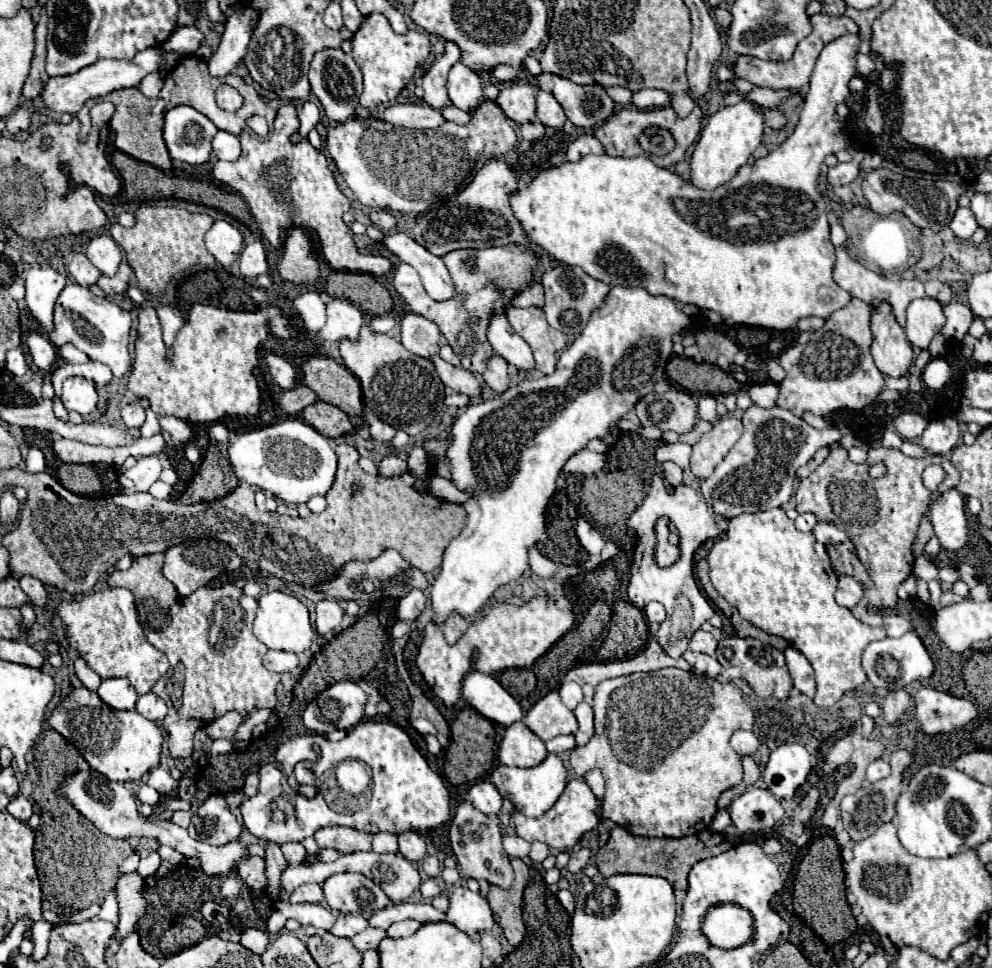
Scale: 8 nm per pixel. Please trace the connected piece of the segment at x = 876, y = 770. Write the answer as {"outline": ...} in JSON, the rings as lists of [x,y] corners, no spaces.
{"outline":[[[875,760],[869,764],[869,768],[867,768],[869,782],[877,782],[877,780],[887,778],[887,776],[889,776],[889,764],[885,760]]]}

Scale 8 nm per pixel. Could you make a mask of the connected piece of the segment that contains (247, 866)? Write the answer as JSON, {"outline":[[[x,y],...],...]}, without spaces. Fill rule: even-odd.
{"outline":[[[259,856],[253,858],[245,858],[239,866],[237,866],[237,874],[253,888],[253,890],[265,890],[269,884],[267,872],[265,872],[265,860]]]}

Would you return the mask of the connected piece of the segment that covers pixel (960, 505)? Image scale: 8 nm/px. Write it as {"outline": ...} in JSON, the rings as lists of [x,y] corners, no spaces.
{"outline":[[[957,488],[943,492],[931,506],[931,524],[945,550],[959,550],[967,542],[965,494]]]}

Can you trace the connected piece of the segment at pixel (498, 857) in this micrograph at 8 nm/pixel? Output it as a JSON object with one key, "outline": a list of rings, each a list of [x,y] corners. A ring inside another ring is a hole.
{"outline":[[[463,802],[451,822],[449,840],[453,846],[453,852],[457,856],[459,872],[465,878],[475,880],[487,880],[489,884],[495,884],[499,888],[509,888],[513,882],[513,870],[509,864],[509,856],[505,854],[501,846],[501,830],[495,820],[489,820],[483,812],[479,812],[471,802]]]}

